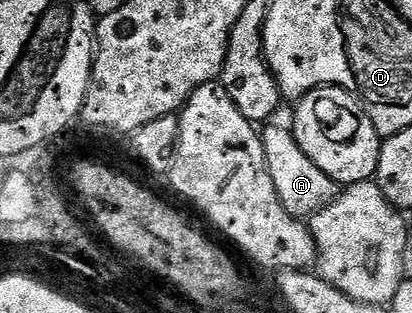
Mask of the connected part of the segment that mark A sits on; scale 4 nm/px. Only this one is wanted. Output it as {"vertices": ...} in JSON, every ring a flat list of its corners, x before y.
{"vertices":[[277,121,270,122,261,131,263,153,267,157,267,173,271,173,271,181,275,185,275,193,279,193,279,201,283,201,283,209,302,221,308,220,317,211,321,211,339,194,339,184,327,177,303,149,299,149,299,141,295,141,292,130,288,126,280,127]]}

